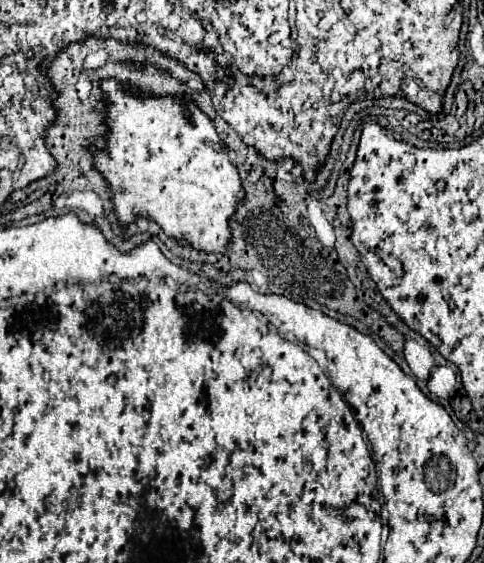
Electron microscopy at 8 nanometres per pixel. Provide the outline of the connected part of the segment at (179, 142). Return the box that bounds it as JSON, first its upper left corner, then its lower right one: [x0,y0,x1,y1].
[89,78,245,254]

